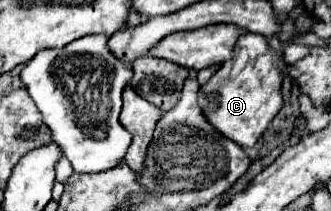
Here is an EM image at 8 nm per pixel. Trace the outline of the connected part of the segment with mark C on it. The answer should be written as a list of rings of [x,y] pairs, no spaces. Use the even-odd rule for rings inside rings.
[[[256,33],[240,35],[234,57],[226,61],[198,91],[198,105],[204,117],[218,133],[232,139],[236,145],[254,147],[284,105],[280,93],[284,69],[284,59],[268,47],[266,37]]]

